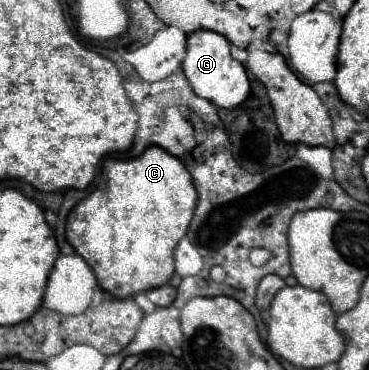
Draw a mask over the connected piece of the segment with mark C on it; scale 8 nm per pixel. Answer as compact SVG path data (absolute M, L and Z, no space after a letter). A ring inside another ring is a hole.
M150 145L138 159L104 159L100 183L78 203L67 219L66 237L78 255L84 255L96 271L98 285L112 297L134 297L152 287L166 285L174 273L174 247L186 235L198 205L192 175L184 163L158 145Z

